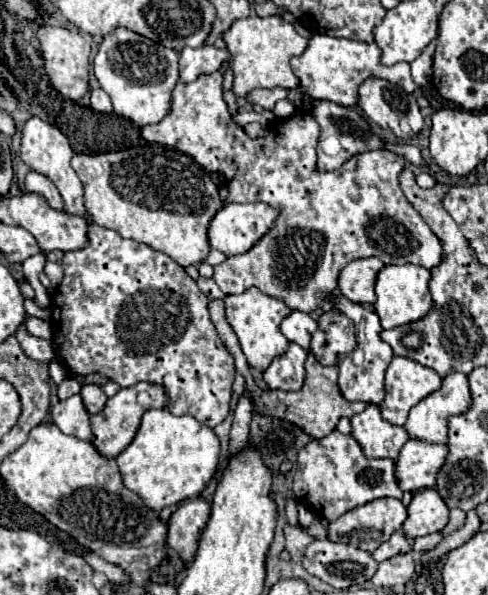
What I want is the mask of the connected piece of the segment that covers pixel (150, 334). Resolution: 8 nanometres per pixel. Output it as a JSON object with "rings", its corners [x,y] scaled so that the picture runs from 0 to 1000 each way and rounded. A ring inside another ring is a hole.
{"rings":[[[184,376],[184,410],[168,420],[135,424],[127,434],[131,471],[107,497],[107,575],[123,608],[152,629],[201,625],[250,652],[283,642],[340,652],[340,689],[357,699],[389,696],[410,713],[439,719],[471,689],[475,642],[484,635],[480,602],[459,585],[426,528],[426,501],[410,491],[381,454],[336,424],[250,400],[234,387]]]}

